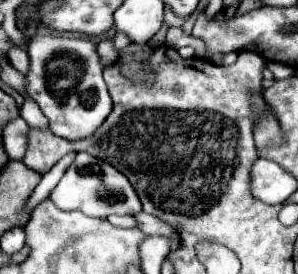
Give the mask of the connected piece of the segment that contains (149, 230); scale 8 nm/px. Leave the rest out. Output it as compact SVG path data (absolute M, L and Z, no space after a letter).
M138 213L136 215L136 221L138 221L138 227L146 233L146 235L164 235L164 237L170 237L170 247L176 251L180 247L180 233L168 225L166 221L160 221L158 217L152 217L148 213Z

